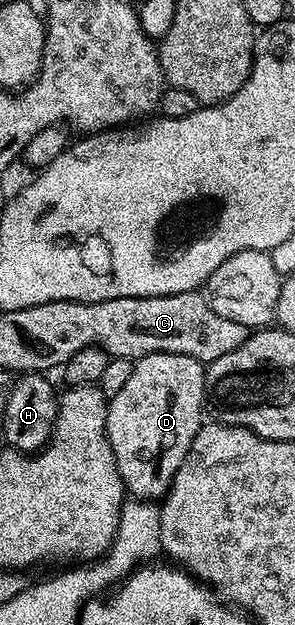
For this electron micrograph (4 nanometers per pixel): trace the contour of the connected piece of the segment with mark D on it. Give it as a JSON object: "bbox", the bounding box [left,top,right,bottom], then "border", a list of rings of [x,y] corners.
{"bbox":[106,352,206,500],"border":[[[158,352],[135,359],[126,385],[119,390],[118,396],[108,399],[106,412],[106,436],[118,464],[118,472],[124,481],[125,491],[136,500],[160,500],[167,494],[194,436],[200,431],[202,419],[206,414],[206,395],[204,392],[205,363],[190,356]]]}

